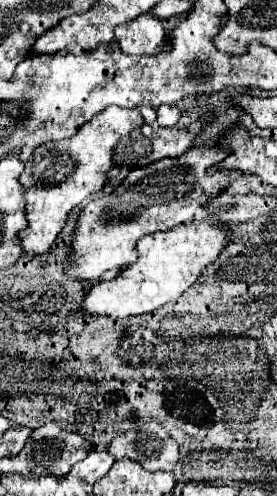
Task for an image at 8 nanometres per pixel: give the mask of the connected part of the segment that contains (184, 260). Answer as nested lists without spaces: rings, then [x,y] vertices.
[[[202,212],[202,218],[194,218],[190,224],[144,236],[136,246],[138,260],[132,266],[120,270],[114,280],[94,284],[84,296],[82,312],[88,316],[108,316],[118,320],[134,314],[146,314],[170,300],[176,300],[196,282],[200,272],[224,248],[228,236],[218,228],[218,222],[218,216]]]

